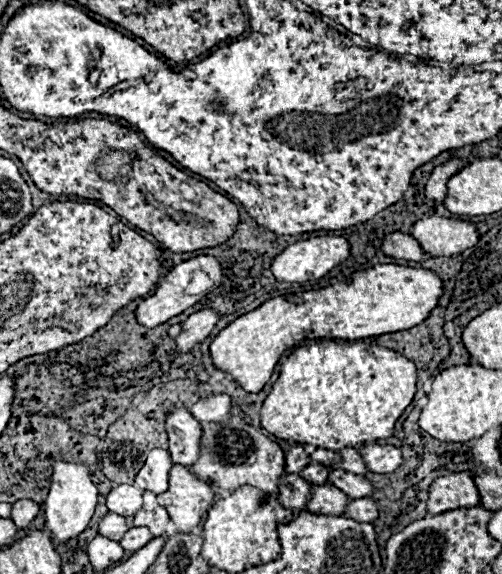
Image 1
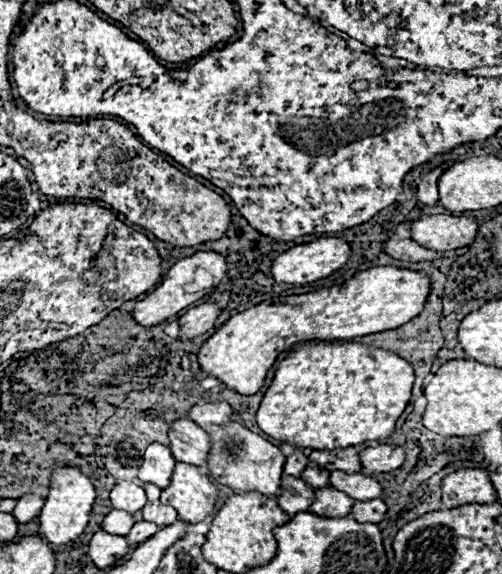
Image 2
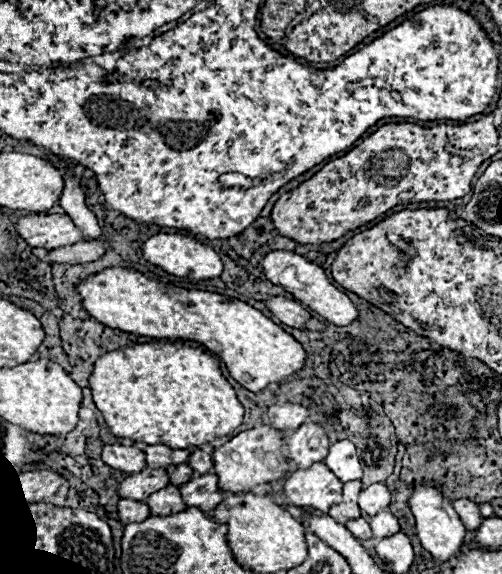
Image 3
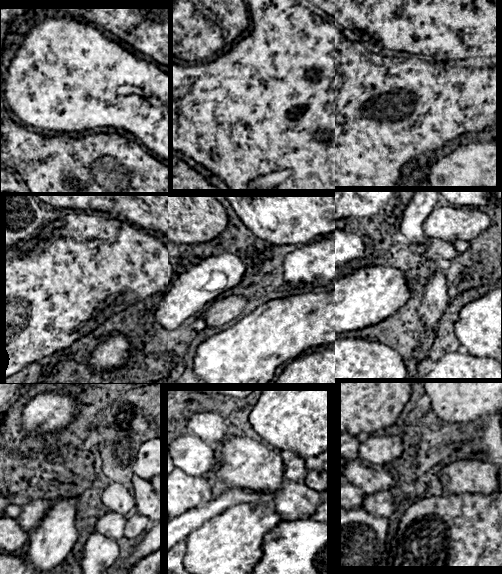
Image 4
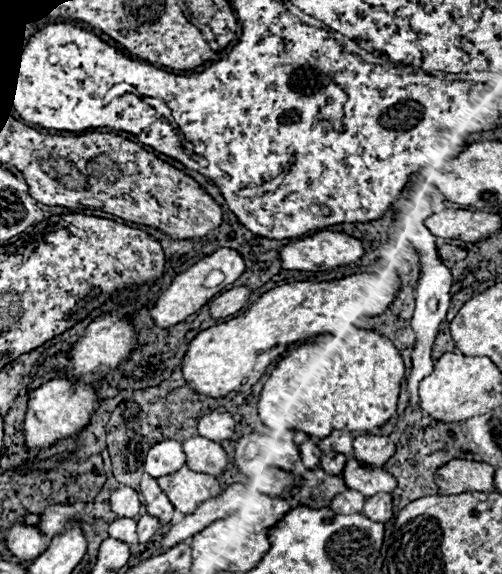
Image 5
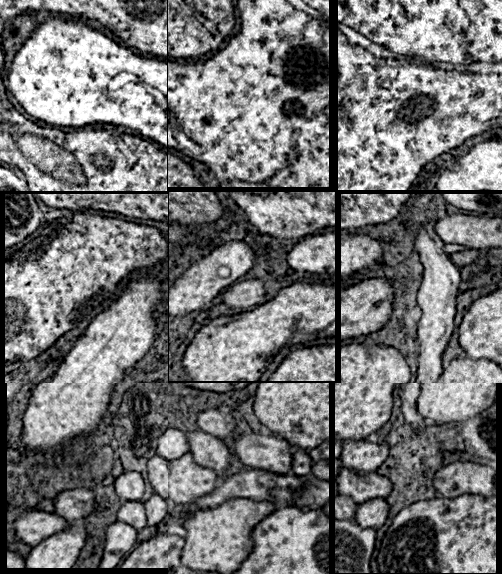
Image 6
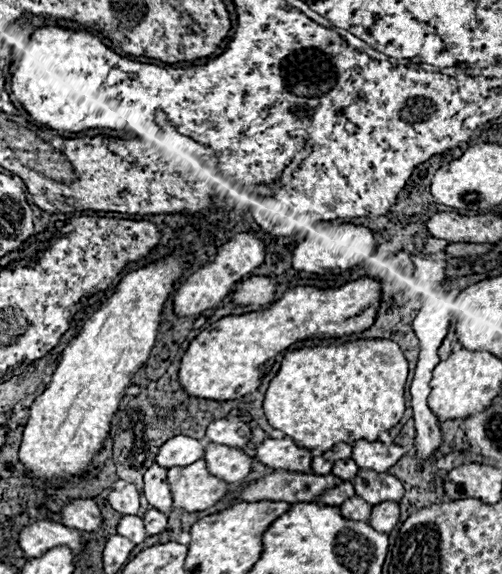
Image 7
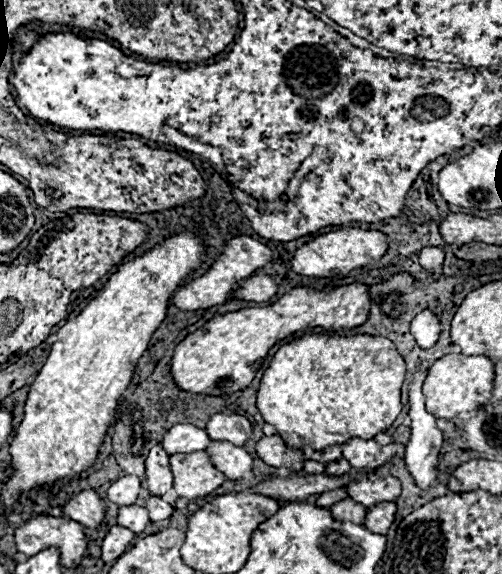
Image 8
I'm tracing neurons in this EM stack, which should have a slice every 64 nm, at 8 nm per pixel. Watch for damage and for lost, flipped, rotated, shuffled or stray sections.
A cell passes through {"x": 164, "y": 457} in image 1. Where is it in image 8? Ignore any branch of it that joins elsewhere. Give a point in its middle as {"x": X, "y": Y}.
{"x": 185, "y": 438}

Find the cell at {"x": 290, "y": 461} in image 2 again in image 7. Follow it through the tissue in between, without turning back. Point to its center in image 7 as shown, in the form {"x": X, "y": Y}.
{"x": 322, "y": 467}

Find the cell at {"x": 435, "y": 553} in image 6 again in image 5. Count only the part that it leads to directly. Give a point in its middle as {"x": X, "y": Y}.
{"x": 446, "y": 550}

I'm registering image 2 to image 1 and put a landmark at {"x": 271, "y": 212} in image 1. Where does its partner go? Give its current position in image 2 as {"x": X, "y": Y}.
{"x": 269, "y": 215}

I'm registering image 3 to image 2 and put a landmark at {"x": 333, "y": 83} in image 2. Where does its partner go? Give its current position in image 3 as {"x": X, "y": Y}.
{"x": 166, "y": 80}

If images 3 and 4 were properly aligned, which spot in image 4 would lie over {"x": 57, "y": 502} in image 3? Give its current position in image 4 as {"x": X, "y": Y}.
{"x": 450, "y": 494}

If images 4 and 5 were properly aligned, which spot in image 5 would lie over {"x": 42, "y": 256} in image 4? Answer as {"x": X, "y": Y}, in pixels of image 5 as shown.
{"x": 34, "y": 250}

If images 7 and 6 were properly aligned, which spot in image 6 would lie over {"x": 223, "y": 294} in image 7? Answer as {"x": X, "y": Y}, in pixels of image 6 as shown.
{"x": 220, "y": 293}

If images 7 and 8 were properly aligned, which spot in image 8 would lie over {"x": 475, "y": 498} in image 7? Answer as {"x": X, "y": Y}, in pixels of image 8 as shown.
{"x": 477, "y": 493}

